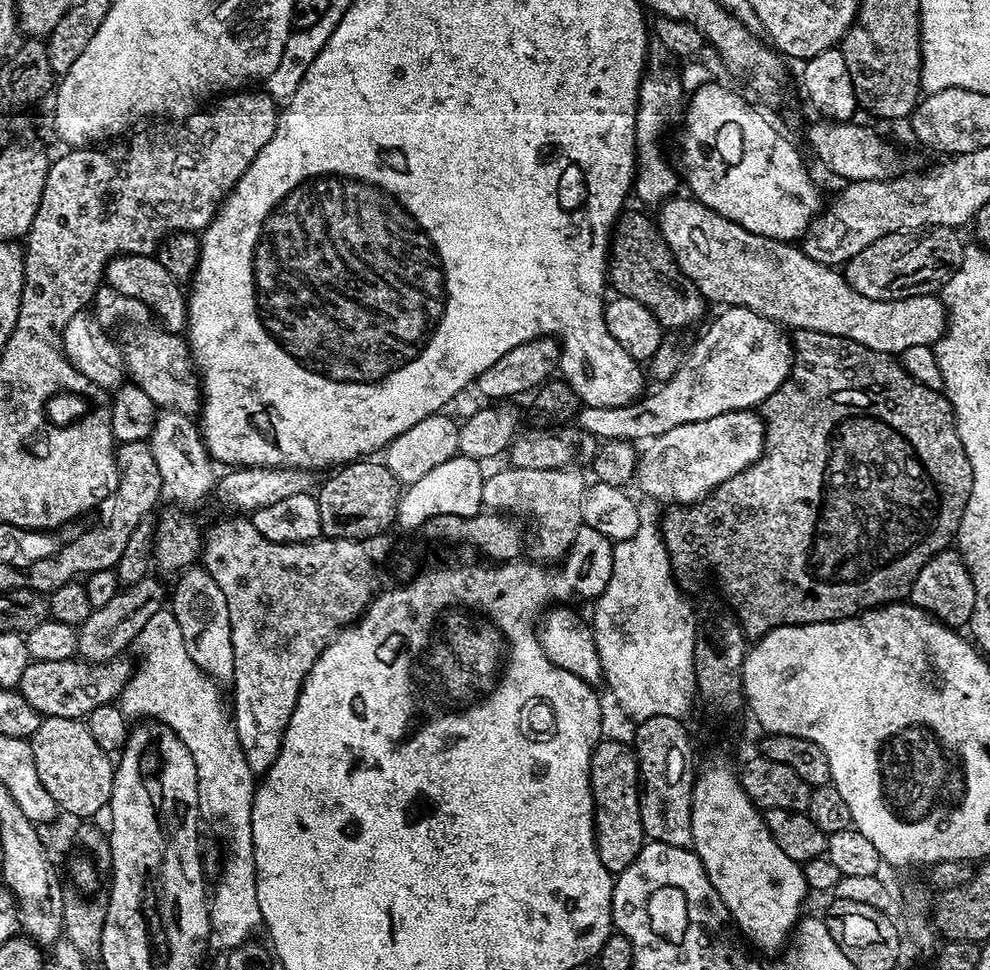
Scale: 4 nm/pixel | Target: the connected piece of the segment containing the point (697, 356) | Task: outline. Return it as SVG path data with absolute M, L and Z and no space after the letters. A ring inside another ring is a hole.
M725 307L721 312L724 313L701 334L700 341L686 352L681 359L680 369L671 378L663 381L657 387L660 388L657 392L649 391L635 402L617 408L585 407L584 413L579 413L579 427L596 436L600 442L647 442L658 438L658 434L666 434L666 430L674 430L674 426L702 422L706 418L718 418L718 414L742 412L763 405L764 400L770 398L770 394L774 394L790 374L794 355L793 341L781 325L774 323L770 318L762 318L762 314L754 314L754 310Z

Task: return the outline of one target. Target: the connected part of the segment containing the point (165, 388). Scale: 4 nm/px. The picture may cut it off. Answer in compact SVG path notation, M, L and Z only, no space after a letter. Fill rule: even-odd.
M109 286L96 291L95 308L95 319L104 324L120 324L123 320L136 324L136 341L128 348L128 360L132 363L131 379L150 396L157 409L195 417L202 407L202 385L187 339L181 333L165 331L159 323L148 324L150 309L146 305L136 298L124 297Z

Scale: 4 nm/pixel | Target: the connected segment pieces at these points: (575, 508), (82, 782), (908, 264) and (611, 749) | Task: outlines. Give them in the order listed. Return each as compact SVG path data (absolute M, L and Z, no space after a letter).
M504 466L501 472L485 475L484 485L480 491L480 504L483 507L492 509L496 514L512 514L508 512L521 512L524 516L532 519L532 524L536 527L536 556L535 559L540 562L560 562L568 555L569 549L572 548L574 538L578 534L578 530L583 525L582 518L582 498L586 487L586 479L584 480L583 471L577 470L575 467L564 469L544 469L544 470L528 470L518 469L511 466Z
M43 717L38 730L31 736L30 743L34 750L34 766L38 766L38 778L42 778L42 786L46 786L50 798L54 798L61 813L69 812L72 816L84 816L80 818L96 818L92 816L107 809L114 786L114 760L109 753L102 750L102 746L98 746L98 742L94 742L94 734L90 734L84 720Z
M942 227L886 234L878 238L878 242L870 242L866 250L854 254L854 258L850 258L847 264L843 265L843 278L854 290L858 290L858 294L866 294L866 298L875 300L901 300L911 296L931 296L939 293L963 260L966 244L965 241L960 241L960 234L955 228Z
M601 739L590 762L590 786L592 806L596 813L596 849L602 866L613 874L619 874L638 858L644 848L646 835L639 810L640 776L635 751L620 740Z

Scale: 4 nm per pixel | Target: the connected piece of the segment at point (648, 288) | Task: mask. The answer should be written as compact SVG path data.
M647 211L621 212L612 230L608 245L608 284L616 296L634 298L642 302L654 318L658 318L661 329L688 328L704 316L706 301L698 286L682 274L670 246L660 233L659 223L647 216Z

